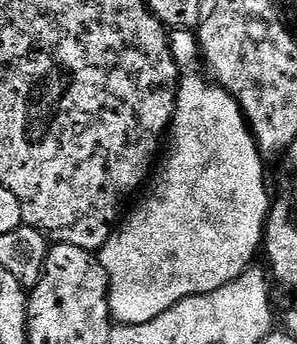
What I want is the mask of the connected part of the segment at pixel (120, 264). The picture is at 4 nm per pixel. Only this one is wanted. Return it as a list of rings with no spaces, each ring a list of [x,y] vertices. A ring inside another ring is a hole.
[[[172,30],[169,48],[173,50],[173,57],[177,60],[177,68],[181,74],[177,86],[177,107],[173,111],[171,128],[167,133],[167,148],[164,150],[163,160],[160,162],[160,165],[162,164],[161,173],[154,172],[152,174],[151,180],[147,185],[149,194],[134,207],[129,221],[122,220],[114,228],[105,246],[99,250],[99,260],[101,266],[107,271],[107,279],[109,280],[109,312],[112,320],[118,325],[151,323],[151,319],[163,315],[163,311],[175,307],[175,303],[179,303],[183,299],[194,297],[195,295],[207,295],[211,291],[219,291],[219,287],[239,279],[239,275],[243,275],[246,269],[256,262],[253,260],[256,259],[257,252],[258,255],[262,252],[265,240],[265,223],[269,218],[271,204],[271,196],[269,197],[268,191],[265,190],[266,162],[263,160],[261,152],[257,150],[257,140],[253,138],[253,132],[249,130],[249,124],[245,122],[243,111],[239,107],[239,103],[222,85],[214,83],[208,76],[205,76],[205,78],[197,74],[197,65],[199,69],[199,46],[194,30]]]

